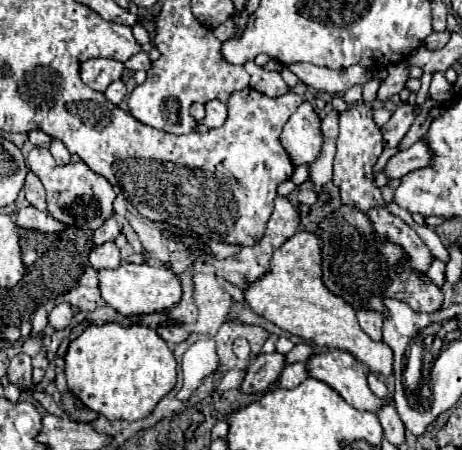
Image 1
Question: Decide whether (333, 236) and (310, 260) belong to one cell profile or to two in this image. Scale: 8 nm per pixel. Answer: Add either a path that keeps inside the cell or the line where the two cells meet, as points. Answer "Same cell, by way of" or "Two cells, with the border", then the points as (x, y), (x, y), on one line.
Two cells, with the border (319, 234), (322, 241), (321, 269), (324, 284), (330, 292), (344, 298), (357, 311)

